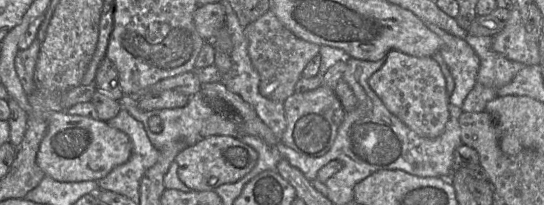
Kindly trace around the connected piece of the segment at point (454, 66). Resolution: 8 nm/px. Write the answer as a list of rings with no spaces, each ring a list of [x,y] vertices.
[[[426,24],[443,41],[439,52],[455,81],[450,103],[462,108],[465,98],[477,82],[480,59],[465,39],[454,36],[436,25]]]

